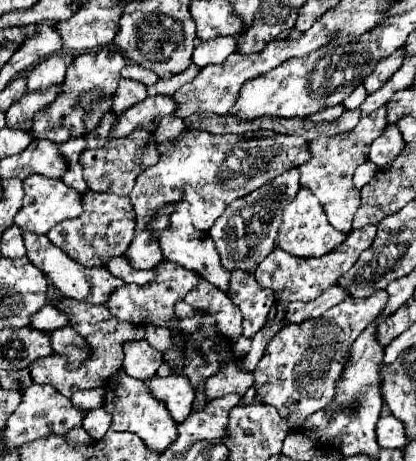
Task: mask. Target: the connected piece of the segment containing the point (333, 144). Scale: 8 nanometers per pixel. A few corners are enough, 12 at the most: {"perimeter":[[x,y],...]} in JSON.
{"perimeter":[[386,106],[348,134],[308,142],[300,186],[328,222],[352,230],[354,170],[386,128]]}

